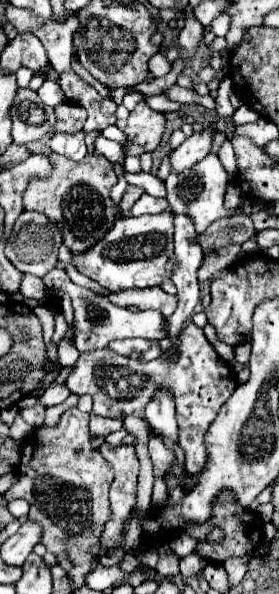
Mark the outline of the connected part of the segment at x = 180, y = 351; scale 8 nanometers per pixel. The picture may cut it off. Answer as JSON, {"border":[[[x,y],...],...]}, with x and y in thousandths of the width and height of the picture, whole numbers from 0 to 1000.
{"border":[[[688,540],[667,544],[652,564],[638,567],[638,577],[609,588],[624,591],[624,604],[609,604],[616,598],[588,591],[552,608],[480,608],[466,601],[409,598],[387,591],[366,591],[366,601],[351,601],[351,591],[294,594],[280,611],[265,614],[258,631],[237,638],[237,652],[280,665],[323,662],[337,672],[337,695],[394,705],[502,699],[523,689],[523,678],[552,672],[552,658],[595,652],[595,658],[616,662],[631,678],[645,753],[667,763],[667,793],[695,800],[724,793],[724,786],[738,783],[738,726],[753,712],[774,705],[789,685],[839,662],[853,641],[824,614],[774,594],[774,588],[731,567],[724,554]]]}

